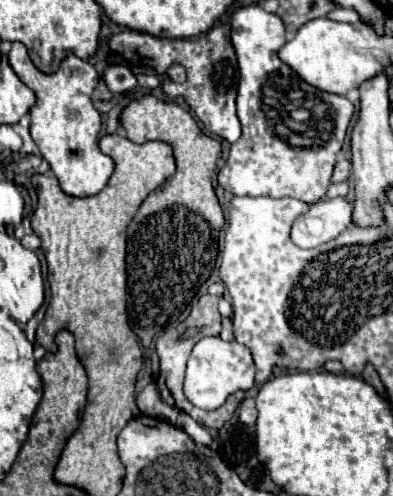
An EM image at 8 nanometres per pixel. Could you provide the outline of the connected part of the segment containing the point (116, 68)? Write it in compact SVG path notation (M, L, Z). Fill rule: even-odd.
M108 63L104 73L104 80L107 87L114 93L122 94L130 91L130 79L124 77L122 81L122 64Z

